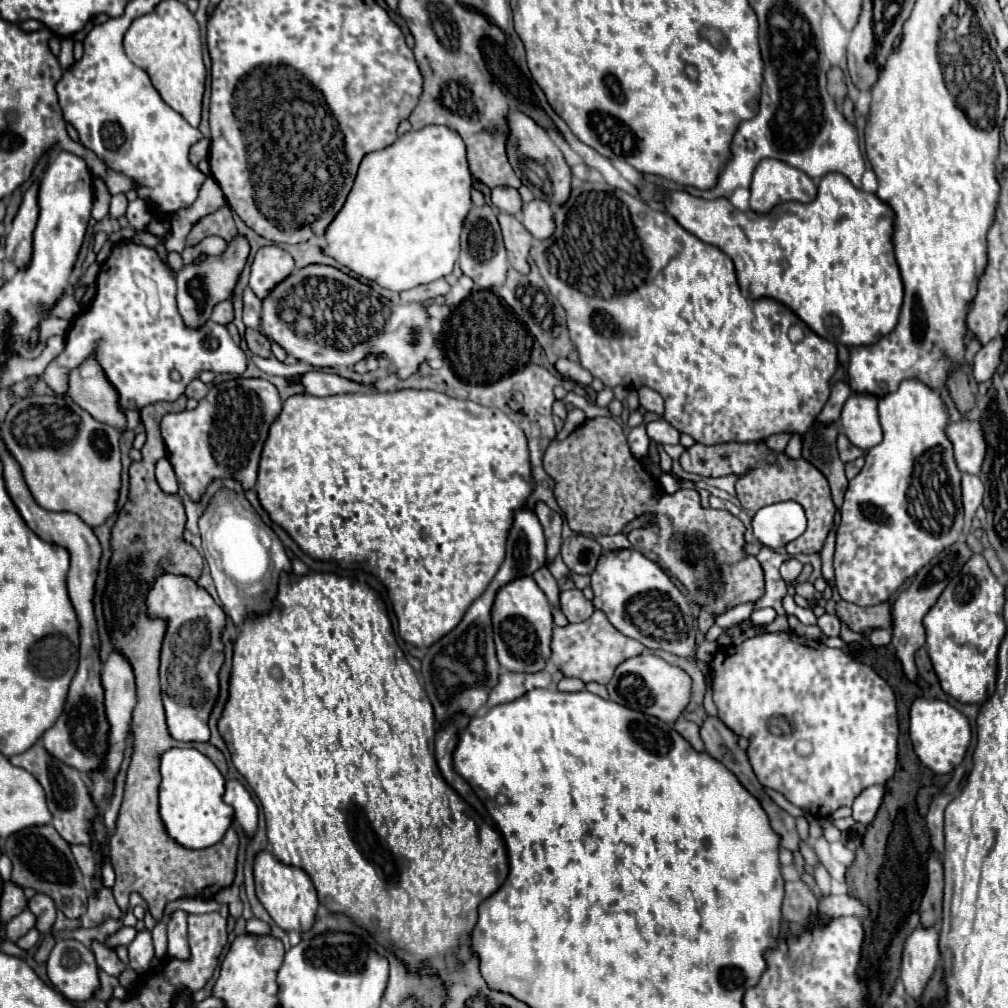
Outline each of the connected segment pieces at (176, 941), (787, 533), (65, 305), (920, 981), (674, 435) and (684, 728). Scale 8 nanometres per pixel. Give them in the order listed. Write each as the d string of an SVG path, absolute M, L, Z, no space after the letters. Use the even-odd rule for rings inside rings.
M176 909L168 917L168 957L186 959L188 947L186 947L186 935L188 935L188 913L182 909Z
M780 501L766 505L756 511L752 519L754 537L770 549L786 547L790 541L798 539L806 531L806 527L806 511L796 501Z
M72 289L54 305L54 311L50 315L54 317L66 317L66 319L72 319L76 313L80 311L80 305L74 301L74 295L72 295Z
M918 925L904 941L902 951L902 969L900 979L910 997L918 999L926 981L932 977L936 963L940 961L938 953L938 929Z
M658 419L658 421L650 421L646 423L646 431L648 437L656 443L668 443L668 445L678 445L680 443L680 431L674 429L668 421Z
M676 719L674 721L674 729L694 747L694 749L698 749L698 751L702 751L702 741L698 739L698 725L696 723L692 723L692 721L686 721L686 719Z

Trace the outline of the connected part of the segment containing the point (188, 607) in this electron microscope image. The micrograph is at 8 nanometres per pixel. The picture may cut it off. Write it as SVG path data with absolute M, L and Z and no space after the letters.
M162 573L146 597L146 615L166 623L166 635L160 655L160 681L162 691L176 701L164 701L168 731L178 741L210 739L208 719L214 711L220 693L220 669L224 665L222 631L226 627L224 609L212 595L188 575Z

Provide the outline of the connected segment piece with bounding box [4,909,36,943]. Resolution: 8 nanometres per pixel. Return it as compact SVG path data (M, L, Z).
M26 909L26 911L22 911L20 915L16 915L10 923L6 923L4 935L6 935L8 941L16 943L20 937L24 937L24 935L34 927L34 923L36 923L36 919L34 919L32 911Z

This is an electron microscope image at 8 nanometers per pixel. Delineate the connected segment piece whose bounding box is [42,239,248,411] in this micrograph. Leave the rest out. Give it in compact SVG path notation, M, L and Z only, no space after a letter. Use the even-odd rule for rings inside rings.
M122 239L112 247L110 257L102 263L98 275L98 291L92 305L80 313L68 335L66 335L66 349L46 367L44 381L56 395L68 395L68 375L72 369L80 367L90 355L96 355L106 379L118 391L118 403L122 409L136 409L140 411L144 405L156 401L174 401L178 395L184 393L186 385L198 377L200 371L214 371L214 373L236 373L242 375L246 371L248 359L240 345L230 337L228 329L220 323L208 321L198 331L190 331L176 309L176 279L170 275L168 265L158 257L158 253L150 247L138 245L132 239ZM170 371L180 371L182 379L172 381Z

